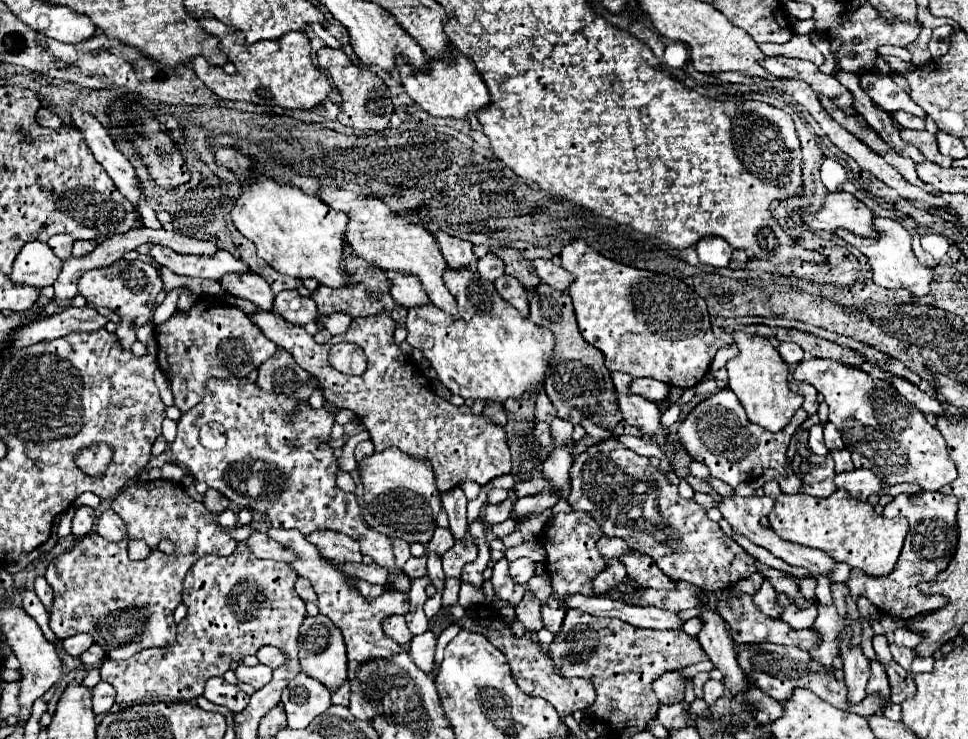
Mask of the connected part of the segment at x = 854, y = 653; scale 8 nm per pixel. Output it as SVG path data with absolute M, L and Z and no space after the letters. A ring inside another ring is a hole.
M846 627L846 635L840 647L840 657L844 661L844 683L848 685L848 703L856 705L866 697L866 683L870 677L870 661L862 655L860 647L848 647L850 627Z

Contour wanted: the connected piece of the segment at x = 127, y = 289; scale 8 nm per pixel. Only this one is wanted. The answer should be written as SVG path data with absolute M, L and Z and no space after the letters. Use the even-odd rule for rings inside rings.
M120 259L110 267L92 269L90 273L82 275L78 281L78 293L88 301L92 307L106 307L120 317L116 327L116 337L122 341L122 349L132 349L136 341L136 329L146 325L152 311L154 311L154 297L162 289L162 279L156 267L142 263L142 261L126 261Z

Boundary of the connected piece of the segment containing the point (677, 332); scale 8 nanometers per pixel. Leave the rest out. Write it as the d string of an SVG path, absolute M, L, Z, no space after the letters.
M576 239L562 249L560 265L574 275L574 281L568 287L568 295L574 303L580 333L586 343L604 353L606 367L610 371L622 371L632 377L658 379L662 383L668 383L670 387L680 389L690 389L706 377L718 345L710 329L704 299L696 297L696 293L684 281L664 273L656 275L606 259L604 255L588 247L582 239Z

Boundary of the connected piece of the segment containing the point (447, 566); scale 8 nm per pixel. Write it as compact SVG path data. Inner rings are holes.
M467 529L466 535L462 539L456 539L454 541L454 547L442 555L442 565L444 565L444 573L446 577L456 577L460 579L460 571L466 563L474 561L478 557L478 549L476 549L476 543L472 541L470 532Z

